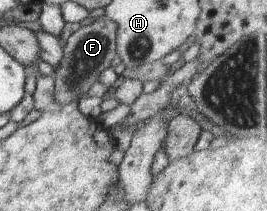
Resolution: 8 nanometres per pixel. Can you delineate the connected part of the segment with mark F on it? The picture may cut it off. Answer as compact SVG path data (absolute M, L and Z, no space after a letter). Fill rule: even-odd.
M95 18L93 23L75 30L63 43L57 66L49 75L54 82L53 100L57 104L77 103L85 96L98 74L109 68L109 62L116 55L116 28L112 20Z

